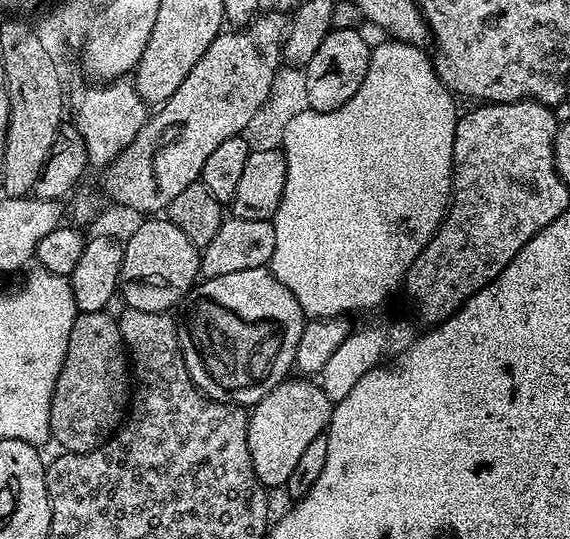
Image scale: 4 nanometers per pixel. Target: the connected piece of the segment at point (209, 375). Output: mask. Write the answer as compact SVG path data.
M268 266L259 269L242 269L240 273L226 273L223 277L198 282L180 304L180 311L181 319L179 315L177 335L181 339L181 352L185 358L187 373L191 373L191 381L203 392L206 399L214 399L220 403L236 403L239 407L249 409L253 404L263 401L263 397L267 397L267 393L271 393L271 389L275 389L275 385L279 385L294 370L295 345L299 345L299 337L303 337L307 317L299 301L295 301L293 294L274 277Z

